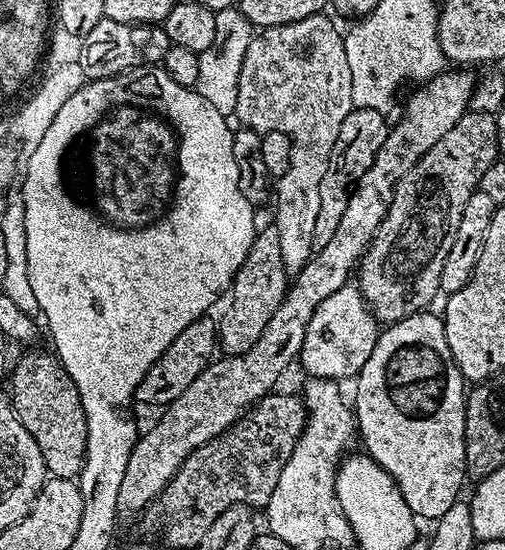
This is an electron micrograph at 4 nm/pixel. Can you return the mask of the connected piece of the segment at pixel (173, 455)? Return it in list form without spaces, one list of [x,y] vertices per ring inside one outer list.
[[[446,68],[434,75],[405,104],[401,114],[401,123],[390,125],[387,140],[383,140],[383,148],[375,156],[371,168],[363,172],[356,186],[349,194],[347,208],[343,211],[343,220],[339,220],[339,228],[335,228],[335,236],[324,248],[314,253],[308,264],[292,279],[285,291],[285,299],[275,308],[275,316],[267,320],[267,328],[263,328],[263,336],[247,348],[247,352],[232,356],[221,356],[210,362],[195,380],[171,403],[164,407],[161,419],[142,433],[131,452],[131,460],[127,460],[127,472],[123,472],[123,484],[117,497],[117,512],[122,519],[133,518],[140,510],[150,509],[151,503],[160,498],[165,485],[172,480],[175,472],[203,444],[215,440],[227,428],[231,428],[241,417],[257,405],[257,401],[267,396],[281,378],[281,373],[292,362],[298,361],[303,340],[307,336],[307,324],[311,324],[311,316],[315,316],[315,308],[327,300],[339,288],[350,285],[352,276],[359,263],[365,257],[366,250],[377,234],[379,224],[387,216],[389,205],[393,199],[393,189],[415,168],[415,164],[470,109],[475,78],[465,68]]]

